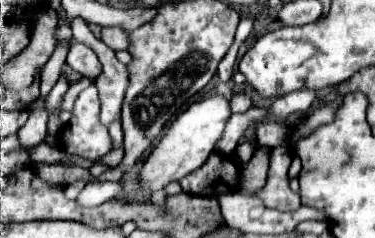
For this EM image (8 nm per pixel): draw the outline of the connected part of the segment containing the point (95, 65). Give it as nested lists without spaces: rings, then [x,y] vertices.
[[[72,44],[72,48],[68,50],[66,64],[74,72],[78,72],[80,76],[86,76],[86,78],[92,78],[92,80],[96,80],[98,74],[102,72],[102,64],[100,64],[98,56],[86,44]]]

